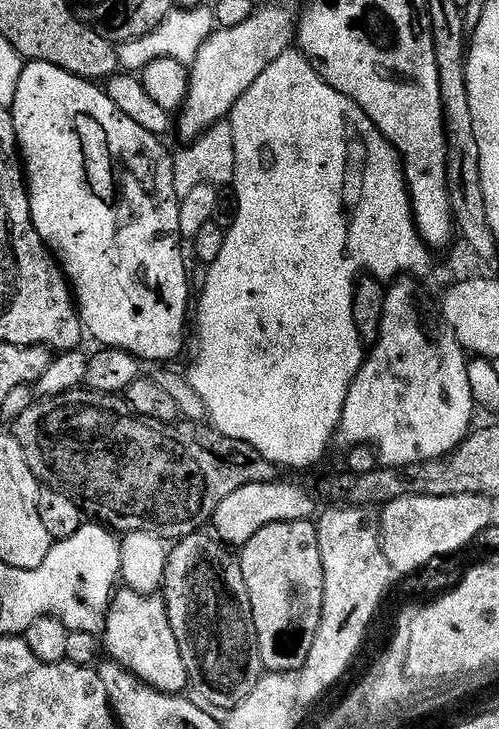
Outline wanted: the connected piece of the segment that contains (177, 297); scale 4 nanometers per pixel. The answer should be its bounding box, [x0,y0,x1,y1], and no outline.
[10,60,190,362]

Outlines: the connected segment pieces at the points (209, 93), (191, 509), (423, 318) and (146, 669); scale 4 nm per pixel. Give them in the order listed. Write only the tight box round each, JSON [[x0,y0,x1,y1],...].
[[178,4,297,141],[10,386,277,542],[335,274,477,470],[102,587,189,694]]

